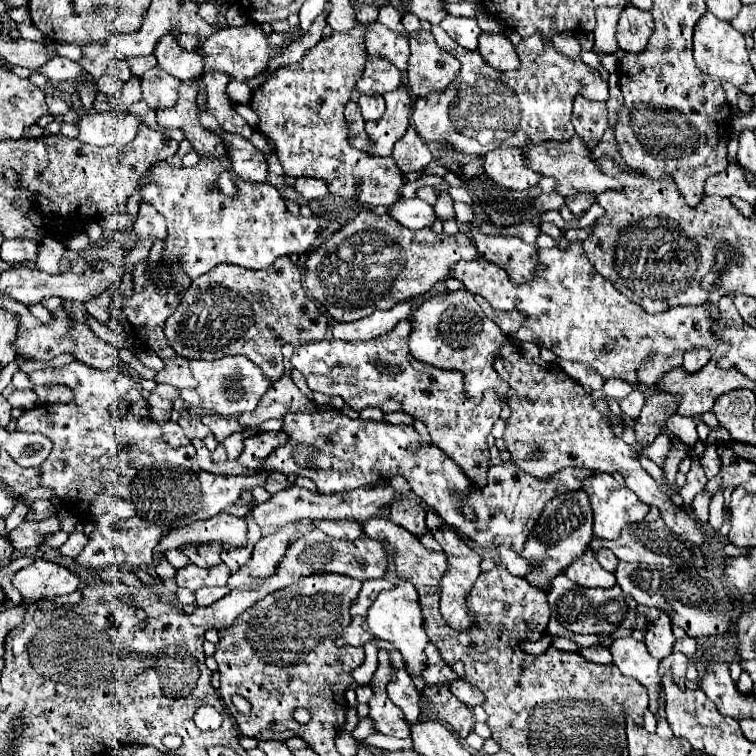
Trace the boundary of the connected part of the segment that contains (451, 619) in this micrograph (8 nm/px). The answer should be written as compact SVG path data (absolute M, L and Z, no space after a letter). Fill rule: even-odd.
M433 510L427 512L427 528L433 534L433 538L441 544L443 552L447 554L447 570L445 570L441 582L439 582L439 586L441 586L441 614L453 630L469 630L475 620L471 618L471 614L467 614L465 598L467 598L471 586L475 584L475 580L479 576L481 558L475 550L471 550L465 542L461 542L461 536L451 526L447 526Z

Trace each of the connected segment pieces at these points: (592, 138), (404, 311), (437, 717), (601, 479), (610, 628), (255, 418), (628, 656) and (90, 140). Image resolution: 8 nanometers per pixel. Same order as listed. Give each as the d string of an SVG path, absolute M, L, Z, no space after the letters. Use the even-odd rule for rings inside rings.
M575 96L573 102L573 116L571 122L575 126L575 132L581 136L581 140L587 146L595 146L601 142L605 130L607 130L607 114L605 114L605 102L587 100L585 96Z
M403 300L397 306L393 306L387 312L375 310L371 316L349 322L349 324L335 324L333 326L333 336L343 338L343 340L369 340L377 338L379 334L385 334L391 330L399 320L407 320L411 316L411 306L413 300Z
M449 684L447 686L425 686L419 694L421 694L419 696L421 716L425 720L435 720L435 722L445 724L461 740L469 736L475 724L473 712L449 692Z
M593 474L587 476L583 480L581 486L583 492L587 492L591 508L593 508L593 516L595 516L595 528L593 528L593 536L595 538L603 538L603 540L615 540L619 538L619 532L633 522L641 522L645 518L645 514L649 512L649 506L639 502L639 498L635 494L631 494L629 488L619 486L619 482L611 476L611 474Z
M559 574L549 582L549 588L545 592L547 604L551 608L551 616L559 620L561 626L565 626L571 632L577 634L599 634L599 632L615 632L617 628L629 628L629 630L643 630L645 622L641 622L635 616L637 602L631 598L631 594L623 594L619 586L613 586L609 590L603 588L583 588L575 586L567 576Z
M283 374L281 380L277 380L261 398L259 406L251 414L241 414L237 420L241 426L257 426L269 418L283 418L287 412L297 412L297 410L307 410L307 408L317 408L317 410L331 410L331 406L313 406L309 398L301 394L301 390L293 384L293 380Z
M631 636L613 640L611 654L613 654L615 666L621 670L623 676L635 678L639 684L647 688L649 710L657 716L659 696L663 692L663 682L659 676L659 660L651 656L645 642L639 642Z
M89 112L77 124L79 140L93 146L123 146L137 136L143 118L137 114L113 114L113 112Z

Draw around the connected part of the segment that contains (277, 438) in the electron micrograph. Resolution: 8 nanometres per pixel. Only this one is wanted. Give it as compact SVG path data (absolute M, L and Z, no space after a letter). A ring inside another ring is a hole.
M263 432L251 436L243 442L243 452L239 454L237 462L249 470L257 470L259 466L263 466L263 458L267 458L267 454L271 454L271 450L275 450L283 442L287 442L287 434L283 432Z

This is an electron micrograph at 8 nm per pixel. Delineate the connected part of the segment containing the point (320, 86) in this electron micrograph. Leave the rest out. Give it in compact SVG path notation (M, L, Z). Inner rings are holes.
M357 24L349 32L333 32L331 38L307 50L297 64L281 66L269 76L265 84L253 92L249 106L259 116L257 130L271 140L287 176L321 178L327 182L331 196L349 204L391 206L399 200L399 188L403 184L399 168L393 158L353 148L343 116L343 108L355 88L355 78L359 78L359 66L363 66L359 42L365 42L363 24Z

